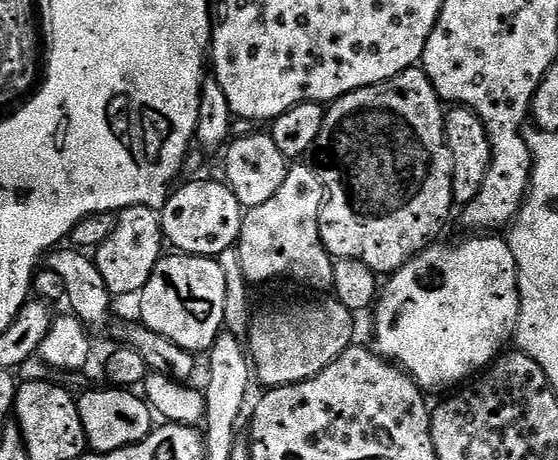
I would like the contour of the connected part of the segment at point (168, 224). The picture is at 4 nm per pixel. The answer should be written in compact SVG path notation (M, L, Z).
M190 180L186 185L175 187L171 191L166 203L160 209L160 219L162 222L162 235L165 243L170 244L171 249L187 256L209 256L217 258L224 251L237 245L242 229L242 218L244 209L242 204L236 198L236 194L230 188L230 185L218 180Z

